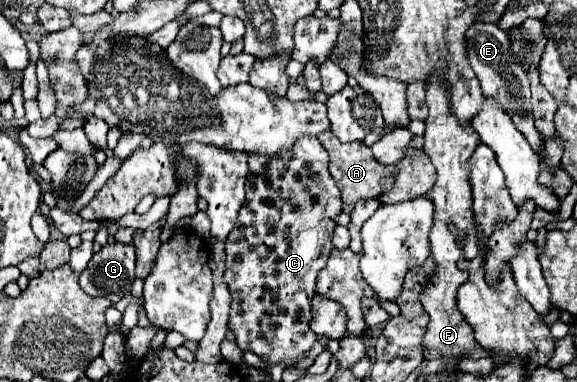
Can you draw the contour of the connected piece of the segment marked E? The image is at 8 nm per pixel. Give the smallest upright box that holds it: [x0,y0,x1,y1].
[466,22,542,152]

